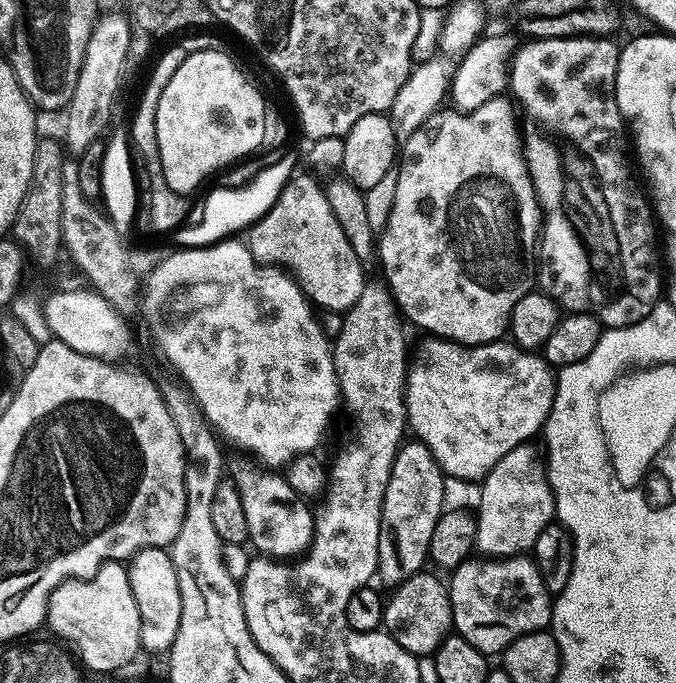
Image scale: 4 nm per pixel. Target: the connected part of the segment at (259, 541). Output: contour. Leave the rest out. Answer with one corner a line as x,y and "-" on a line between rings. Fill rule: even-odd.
240,468
234,475
236,489
242,498
242,508
246,513
246,530
251,547
257,548
259,555
264,558
275,558
277,561
287,561
287,556
300,558
312,547
312,537
316,535
316,522
313,509
308,509
309,501
298,495
283,475
272,473
268,470
255,472
252,468

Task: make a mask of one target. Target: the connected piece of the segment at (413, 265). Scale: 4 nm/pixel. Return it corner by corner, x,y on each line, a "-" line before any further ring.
499,95
490,102
478,106
478,110
473,112
447,111
439,110
426,118
421,128
415,130
414,134
402,144
402,151
398,156
398,167
394,172
396,185
392,188
392,209
388,212
384,232
382,228
378,236
378,264
379,267
384,267
385,278
383,279
386,281
386,287
397,309
405,317
408,315
418,327
433,332
431,334
433,337
473,348
479,344
492,344
501,339
508,332
508,319
518,298
533,291
534,249
537,247
538,233
542,228
542,213
536,201
532,179
529,178
528,164
524,161
522,138
518,133
518,118
514,113
513,101

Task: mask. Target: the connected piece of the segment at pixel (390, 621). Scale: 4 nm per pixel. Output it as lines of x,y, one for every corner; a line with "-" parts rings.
432,570
416,572
387,593
384,602
383,631
398,642
414,657
431,656
437,646
452,631
452,607
448,597
447,583
435,576

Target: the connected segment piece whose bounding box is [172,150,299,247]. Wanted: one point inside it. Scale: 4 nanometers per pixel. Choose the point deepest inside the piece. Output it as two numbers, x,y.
225,211

